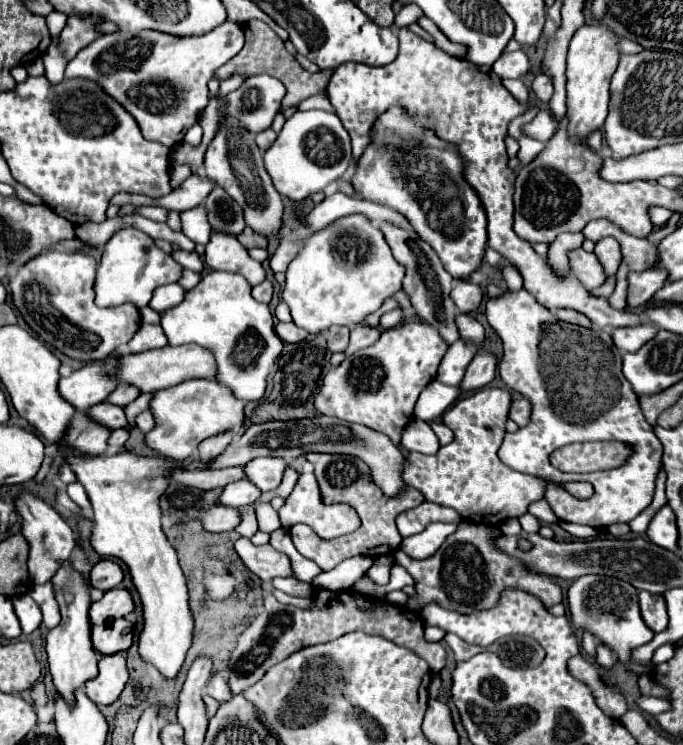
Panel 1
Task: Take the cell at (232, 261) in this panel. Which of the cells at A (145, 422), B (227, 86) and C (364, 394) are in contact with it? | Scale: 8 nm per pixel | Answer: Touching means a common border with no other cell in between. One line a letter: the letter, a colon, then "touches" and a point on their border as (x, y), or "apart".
A: apart
B: apart
C: apart

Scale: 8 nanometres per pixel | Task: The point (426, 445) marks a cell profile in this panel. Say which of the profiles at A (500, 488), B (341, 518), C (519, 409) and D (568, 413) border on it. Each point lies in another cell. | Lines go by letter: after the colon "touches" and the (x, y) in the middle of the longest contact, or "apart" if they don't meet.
A: touches (425, 454)
B: apart
C: apart
D: apart

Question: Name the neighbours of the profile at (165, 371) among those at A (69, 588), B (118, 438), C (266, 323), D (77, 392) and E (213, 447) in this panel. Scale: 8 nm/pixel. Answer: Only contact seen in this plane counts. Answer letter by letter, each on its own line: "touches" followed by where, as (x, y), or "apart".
A: apart
B: apart
C: touches (200, 347)
D: touches (118, 369)
E: apart

